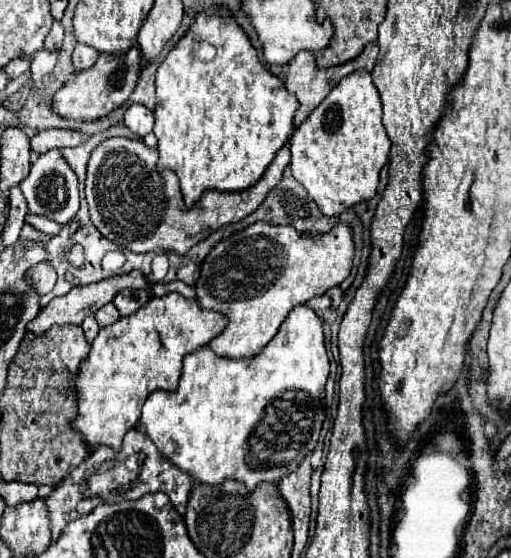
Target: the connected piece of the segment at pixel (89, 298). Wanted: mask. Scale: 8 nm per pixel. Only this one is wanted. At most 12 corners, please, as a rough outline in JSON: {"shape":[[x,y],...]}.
{"shape":[[140,271],[76,287],[52,299],[26,331],[82,325],[122,289],[146,289]]}

